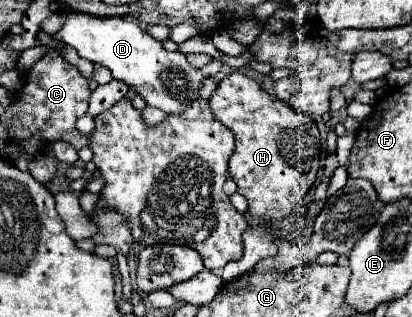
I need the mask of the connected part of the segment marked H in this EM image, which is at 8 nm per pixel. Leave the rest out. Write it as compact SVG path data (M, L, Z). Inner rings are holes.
M232 72L224 76L210 98L210 108L232 134L234 134L234 152L230 156L230 176L238 184L238 192L248 200L248 212L262 216L268 222L282 220L290 216L298 204L302 204L306 192L316 180L320 168L320 132L316 122L310 116L300 114L282 100L270 96L258 82L252 78Z

